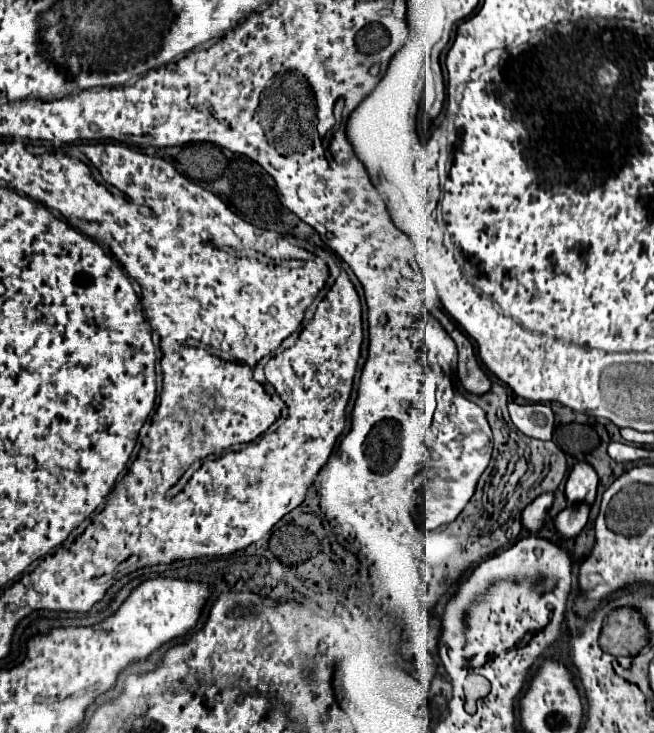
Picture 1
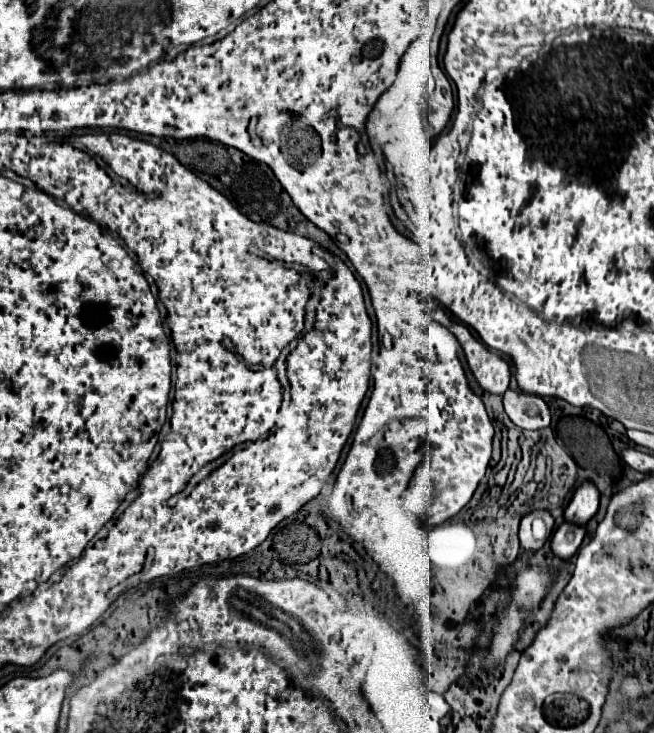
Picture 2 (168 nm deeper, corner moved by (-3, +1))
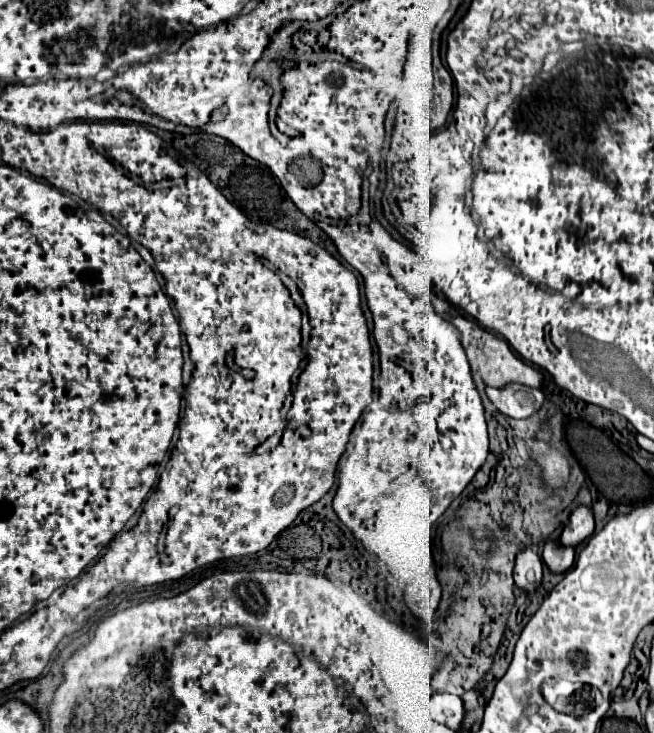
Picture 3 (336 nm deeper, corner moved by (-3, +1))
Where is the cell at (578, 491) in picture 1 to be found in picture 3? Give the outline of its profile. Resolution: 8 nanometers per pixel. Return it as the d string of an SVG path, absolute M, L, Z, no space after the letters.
M577 507L571 513L571 519L569 519L567 527L563 529L559 543L565 545L565 547L577 547L587 537L591 537L593 531L595 531L595 521L593 521L591 511L587 507Z

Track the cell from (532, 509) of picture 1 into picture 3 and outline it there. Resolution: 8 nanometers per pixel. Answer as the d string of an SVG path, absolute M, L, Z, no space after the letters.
M523 549L517 555L515 573L513 573L517 589L525 593L533 593L541 585L541 577L543 577L543 563L539 555L533 549Z

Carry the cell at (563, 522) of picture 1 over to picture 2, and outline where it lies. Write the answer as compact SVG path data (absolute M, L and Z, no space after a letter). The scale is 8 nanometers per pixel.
M563 521L557 531L553 533L553 541L551 541L551 549L557 557L561 559L569 559L581 545L585 537L585 527L581 525L575 525L575 523L569 523L569 521Z

